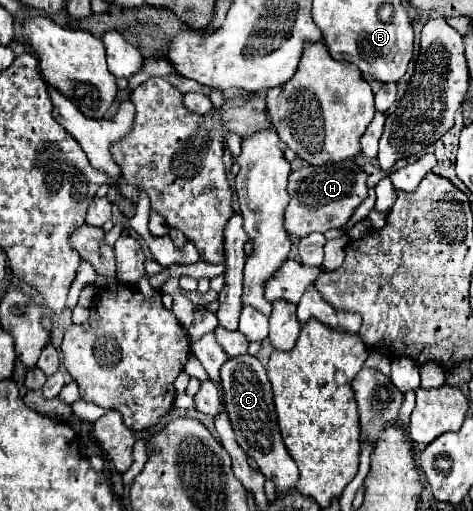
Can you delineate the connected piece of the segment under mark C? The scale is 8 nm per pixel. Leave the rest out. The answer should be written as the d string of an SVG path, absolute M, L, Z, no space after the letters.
M252 355L232 357L220 367L220 385L224 391L226 411L228 411L232 429L236 433L238 445L244 449L244 453L250 459L256 461L258 471L274 483L276 495L286 495L288 491L296 489L298 467L294 459L288 455L286 445L282 443L274 401L272 401L272 387L266 377L264 365Z

